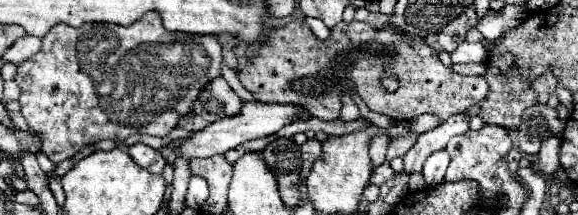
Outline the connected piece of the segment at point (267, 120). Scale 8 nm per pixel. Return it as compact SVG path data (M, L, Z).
M245 102L243 104L243 110L237 114L237 116L229 116L229 118L221 118L213 124L209 124L207 128L203 130L197 130L197 132L191 132L189 138L183 138L183 140L171 140L167 142L159 152L163 154L163 158L173 166L175 160L179 156L187 158L187 160L193 160L193 158L209 158L209 156L215 156L215 154L225 154L227 150L231 148L237 148L239 144L247 142L247 140L253 140L253 138L265 138L265 136L271 136L275 134L277 130L281 130L285 124L293 122L299 112L303 112L303 108L297 108L297 106L291 106L291 104L261 104L261 102Z

